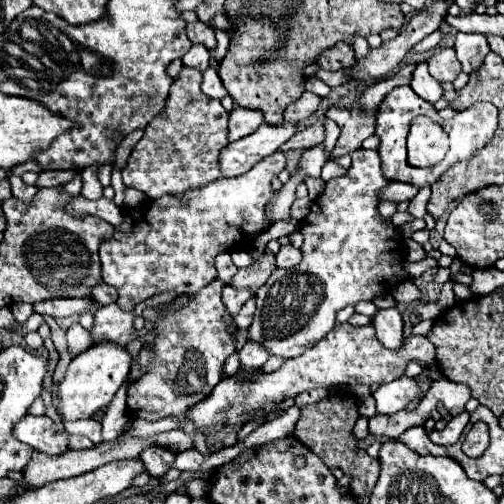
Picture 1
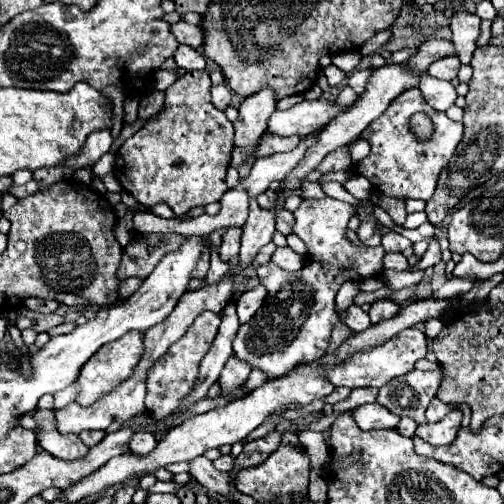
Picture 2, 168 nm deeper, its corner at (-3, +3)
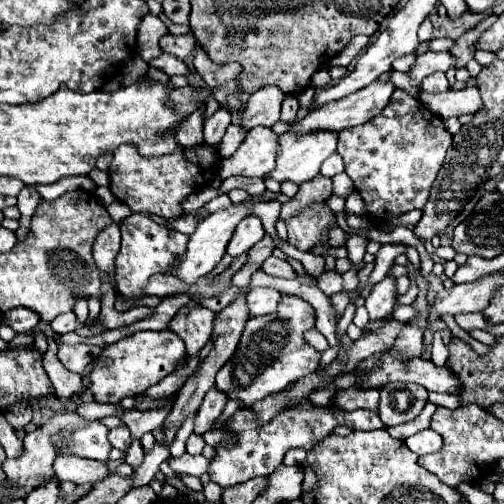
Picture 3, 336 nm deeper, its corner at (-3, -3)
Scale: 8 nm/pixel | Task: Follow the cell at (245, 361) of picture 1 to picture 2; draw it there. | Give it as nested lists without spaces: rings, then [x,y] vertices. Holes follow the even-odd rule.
[[[231,356],[231,360],[227,360],[227,364],[219,376],[221,390],[231,392],[233,388],[241,386],[249,378],[251,370],[253,370],[251,364],[243,364],[243,360],[235,360],[235,356]]]

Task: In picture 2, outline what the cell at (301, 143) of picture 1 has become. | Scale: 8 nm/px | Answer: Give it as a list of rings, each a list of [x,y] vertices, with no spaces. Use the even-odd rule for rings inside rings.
[[[263,134],[261,142],[257,146],[257,156],[269,156],[275,152],[287,152],[293,150],[301,142],[301,136],[291,136],[291,138],[279,138],[273,134]]]

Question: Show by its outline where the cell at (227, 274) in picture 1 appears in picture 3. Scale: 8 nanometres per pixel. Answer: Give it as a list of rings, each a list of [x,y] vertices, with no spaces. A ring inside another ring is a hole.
[[[257,216],[245,218],[243,222],[239,222],[229,246],[227,246],[227,254],[231,256],[241,256],[245,254],[253,244],[257,244],[261,238],[265,236],[265,230],[261,226],[261,220]]]

